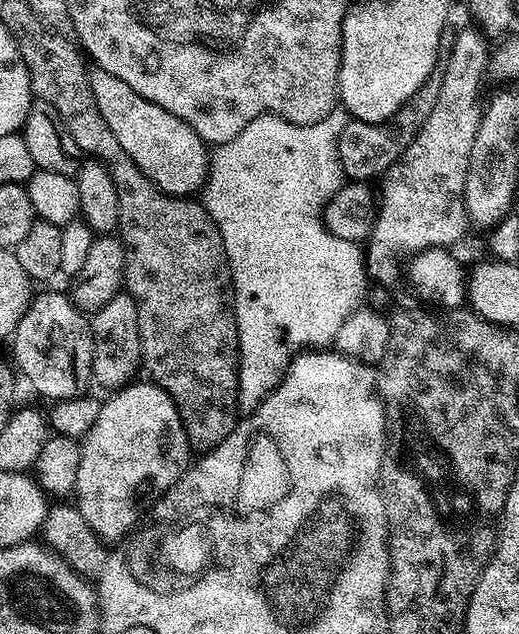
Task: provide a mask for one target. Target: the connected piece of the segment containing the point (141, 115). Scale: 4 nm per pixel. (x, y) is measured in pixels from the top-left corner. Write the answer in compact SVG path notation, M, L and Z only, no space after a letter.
M97 66L91 67L89 73L92 98L96 98L96 107L100 109L104 122L108 122L112 135L119 140L120 146L124 146L128 158L132 158L132 162L136 162L136 166L140 166L143 174L160 191L167 192L170 196L193 197L206 183L208 167L208 146L198 137L196 130L192 130L192 126L188 126L188 122L176 118L176 114L168 114L168 110L164 110L164 106L156 106L152 102L148 102L148 98L136 94L136 90L132 90L132 86L128 86L128 82L120 82L120 78L116 78L116 74L108 74L108 70Z

